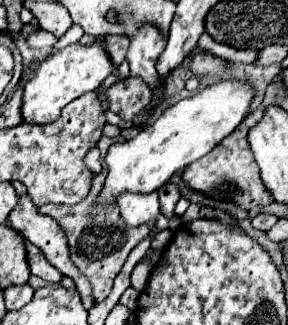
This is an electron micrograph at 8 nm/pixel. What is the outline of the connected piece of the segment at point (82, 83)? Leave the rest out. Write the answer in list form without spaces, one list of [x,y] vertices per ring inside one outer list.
[[[96,40],[92,44],[70,44],[56,52],[54,56],[46,58],[36,76],[24,86],[24,104],[22,104],[22,116],[28,124],[50,124],[54,122],[62,108],[76,100],[78,96],[96,90],[110,74],[114,74],[116,68],[112,68],[112,60],[108,60],[104,52],[104,40]]]

